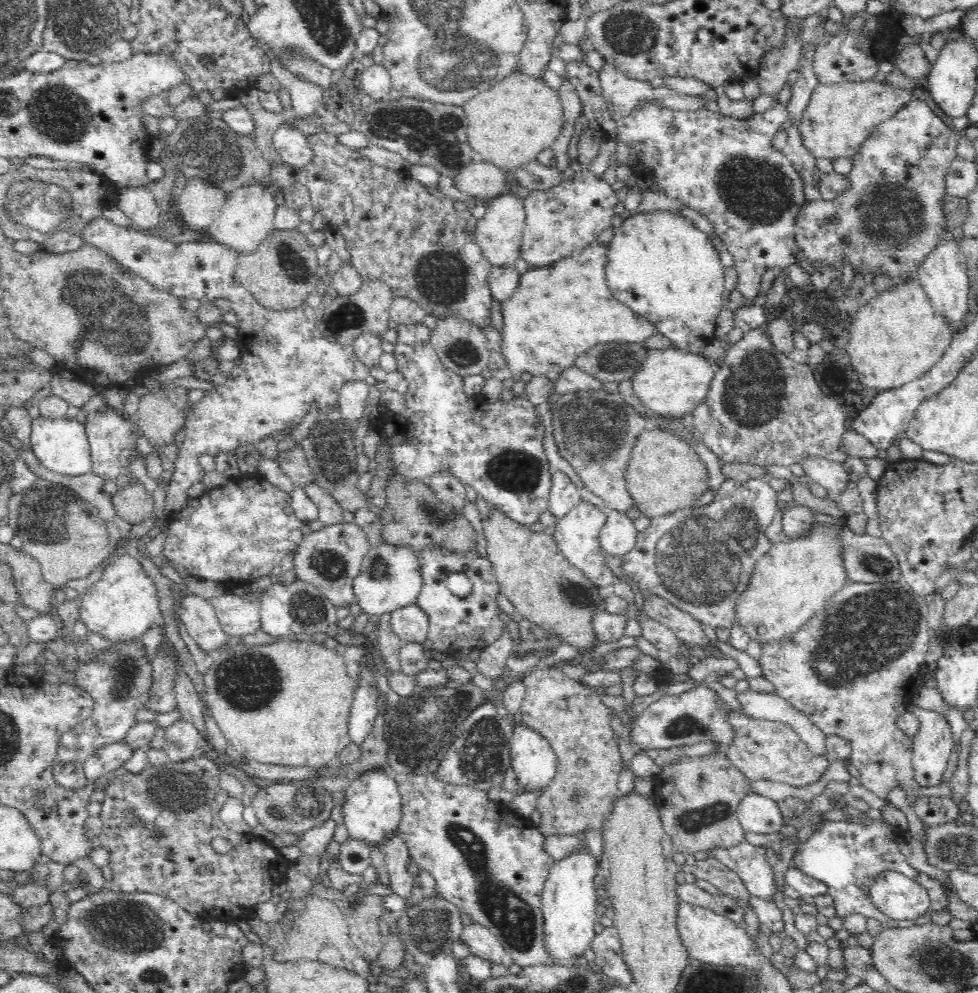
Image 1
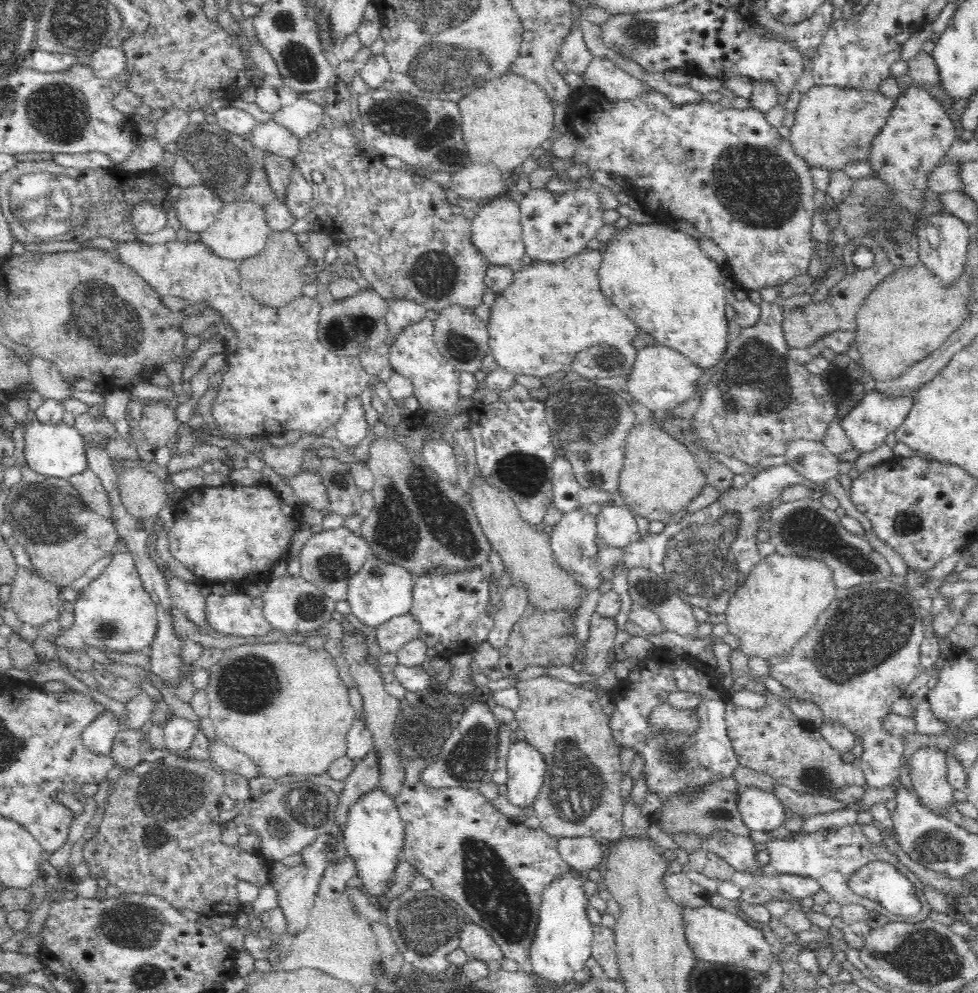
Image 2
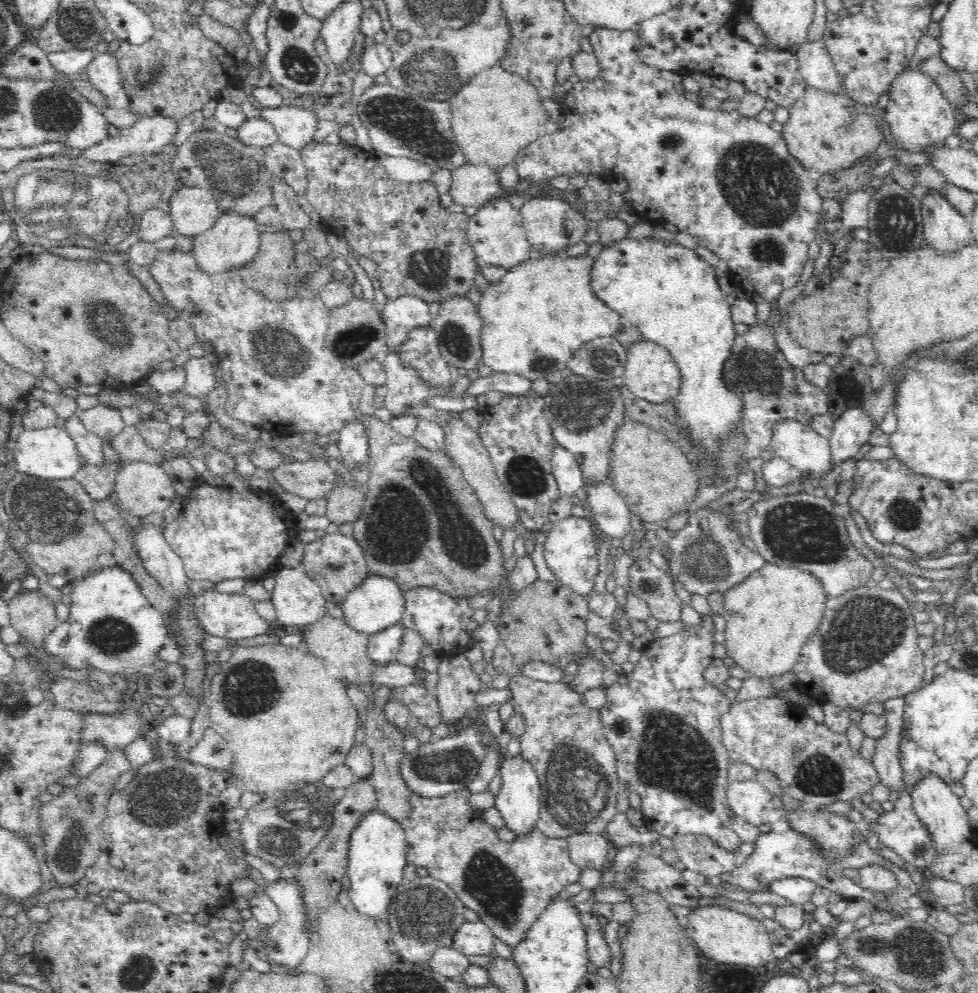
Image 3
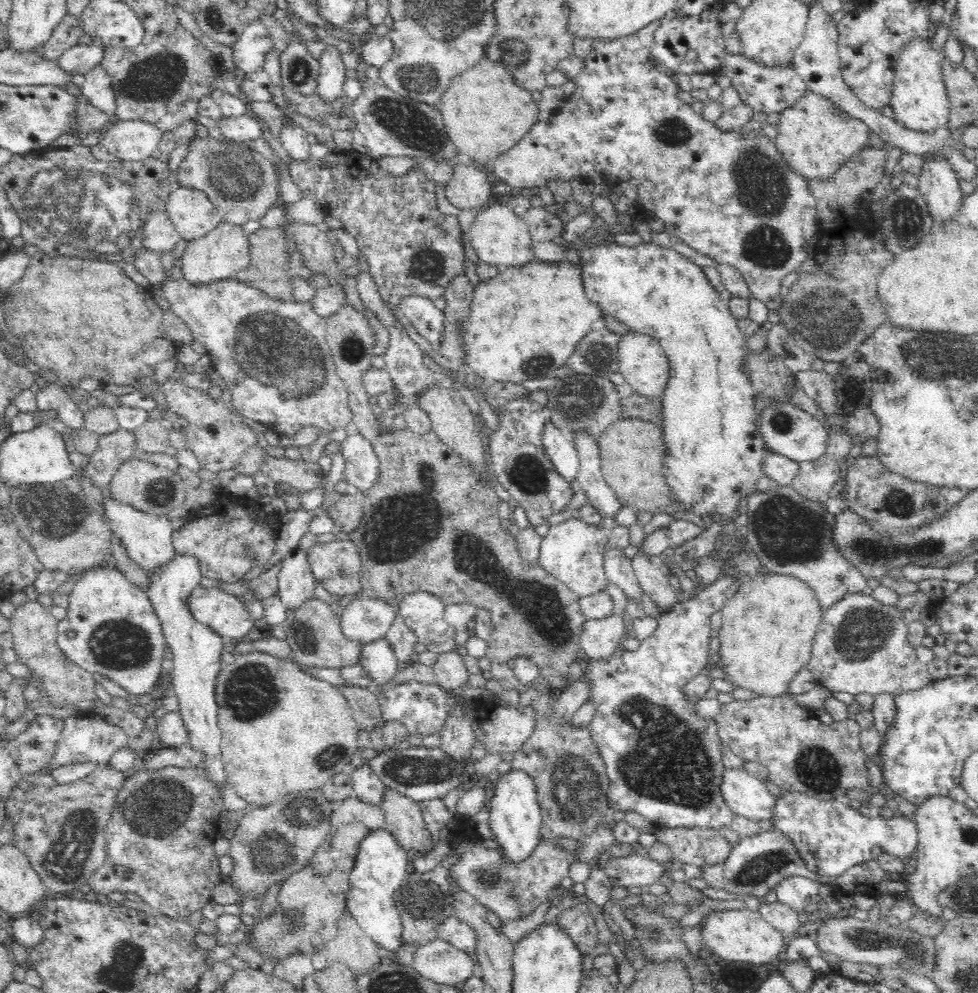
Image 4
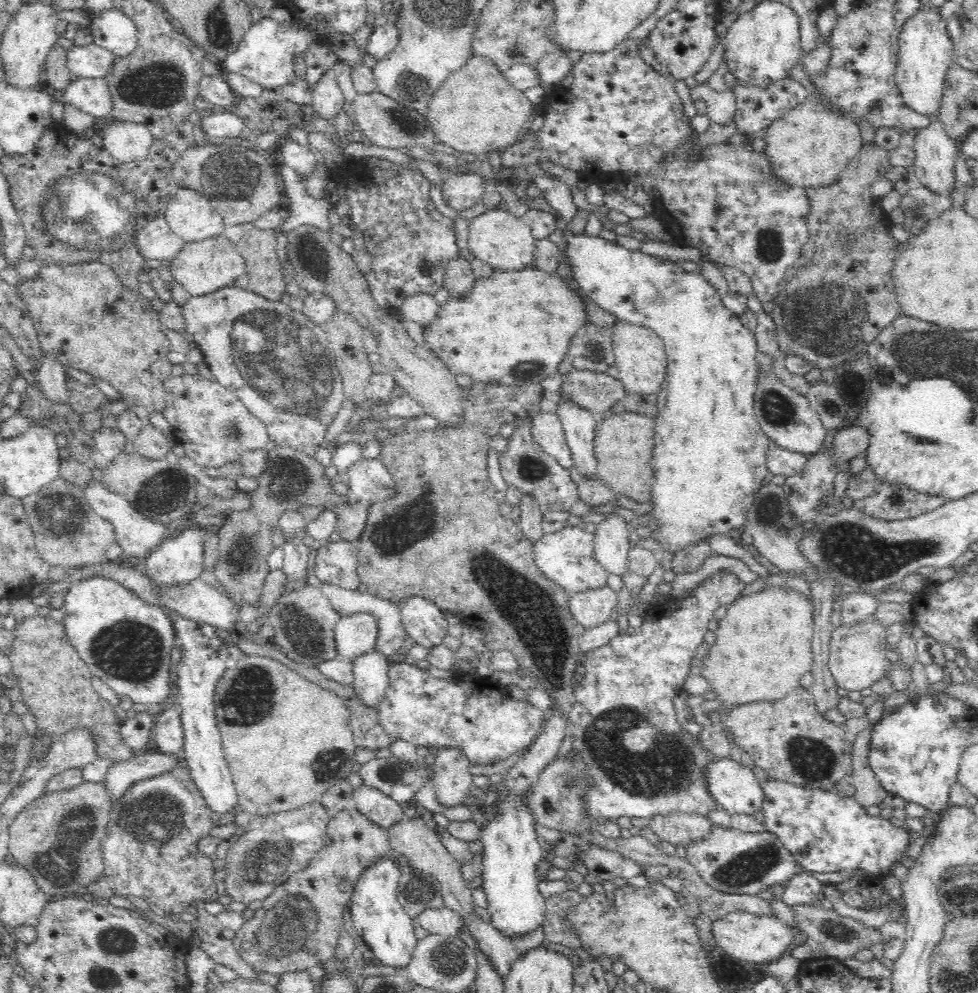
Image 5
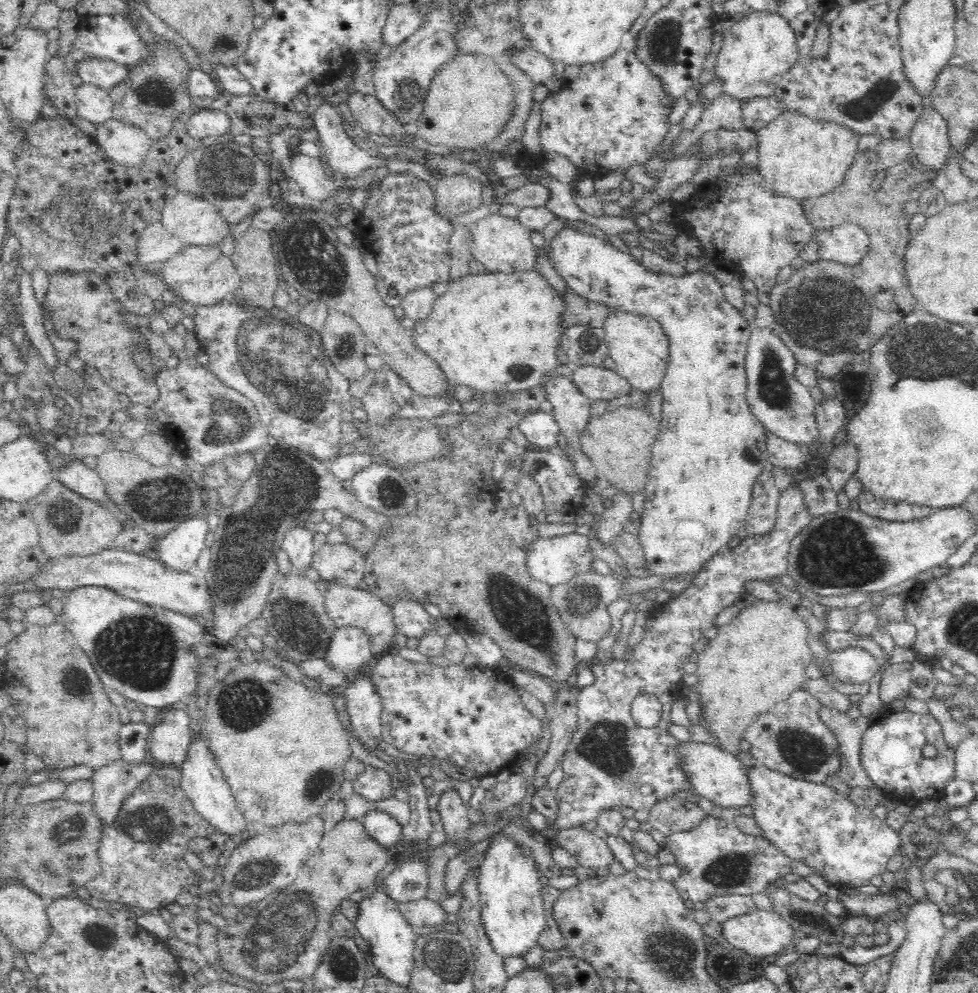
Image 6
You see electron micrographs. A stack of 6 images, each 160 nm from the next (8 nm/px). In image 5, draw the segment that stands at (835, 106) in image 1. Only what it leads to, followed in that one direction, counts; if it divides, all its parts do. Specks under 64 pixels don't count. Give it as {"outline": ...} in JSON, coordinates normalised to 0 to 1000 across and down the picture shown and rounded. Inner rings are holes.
{"outline":[[[828,97],[814,109],[807,111],[802,119],[789,123],[779,134],[783,147],[781,154],[786,160],[789,175],[803,186],[816,189],[838,189],[850,186],[857,181],[859,174],[869,165],[869,162],[879,153],[883,140],[877,123],[866,120],[853,111],[838,106],[836,99]]]}

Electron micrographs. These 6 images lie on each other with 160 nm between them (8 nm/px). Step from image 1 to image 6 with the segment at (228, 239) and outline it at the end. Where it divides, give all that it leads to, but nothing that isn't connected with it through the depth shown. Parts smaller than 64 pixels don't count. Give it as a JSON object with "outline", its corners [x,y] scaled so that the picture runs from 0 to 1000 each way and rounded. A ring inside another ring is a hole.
{"outline":[[[190,247],[184,256],[163,269],[169,285],[182,305],[192,305],[200,309],[220,308],[228,304],[233,296],[243,290],[245,279],[236,259],[227,255],[225,247]]]}

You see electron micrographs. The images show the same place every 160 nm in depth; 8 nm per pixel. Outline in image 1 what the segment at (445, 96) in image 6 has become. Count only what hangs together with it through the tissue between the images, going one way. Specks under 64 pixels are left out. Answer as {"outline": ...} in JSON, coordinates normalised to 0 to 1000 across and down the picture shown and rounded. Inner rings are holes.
{"outline":[[[528,70],[513,83],[503,87],[503,91],[495,91],[495,93],[487,95],[472,109],[479,117],[478,138],[480,144],[484,153],[486,155],[489,153],[487,160],[510,167],[519,177],[522,177],[529,169],[548,161],[548,157],[555,151],[563,149],[577,125],[571,92],[561,88],[555,80],[549,80]]]}

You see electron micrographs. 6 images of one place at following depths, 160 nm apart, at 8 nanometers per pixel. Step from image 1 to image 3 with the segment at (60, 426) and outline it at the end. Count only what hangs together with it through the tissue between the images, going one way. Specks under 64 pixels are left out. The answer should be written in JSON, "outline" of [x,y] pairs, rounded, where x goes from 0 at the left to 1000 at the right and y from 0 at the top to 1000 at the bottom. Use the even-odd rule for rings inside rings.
{"outline":[[[57,428],[41,433],[25,433],[14,449],[16,475],[42,483],[65,484],[76,480],[84,469],[82,462],[82,456],[70,434]]]}

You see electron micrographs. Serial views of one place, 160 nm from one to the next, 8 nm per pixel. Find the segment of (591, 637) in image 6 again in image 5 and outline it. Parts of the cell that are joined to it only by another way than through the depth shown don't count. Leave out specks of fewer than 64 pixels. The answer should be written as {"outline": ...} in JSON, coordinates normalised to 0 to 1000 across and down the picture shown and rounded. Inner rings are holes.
{"outline":[[[622,588],[606,591],[603,594],[595,594],[581,603],[582,616],[585,617],[587,624],[590,624],[593,630],[596,630],[598,634],[603,634],[603,632],[609,632],[609,630],[625,624],[626,613],[631,608],[631,600],[631,597]]]}

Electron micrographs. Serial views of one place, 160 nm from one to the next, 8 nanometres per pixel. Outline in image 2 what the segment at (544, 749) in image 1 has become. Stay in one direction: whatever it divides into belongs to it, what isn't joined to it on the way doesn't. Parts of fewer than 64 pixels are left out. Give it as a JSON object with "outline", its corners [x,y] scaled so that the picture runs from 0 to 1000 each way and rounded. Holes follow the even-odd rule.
{"outline":[[[537,745],[520,750],[518,762],[519,807],[530,815],[545,815],[555,794],[557,769],[552,758]]]}

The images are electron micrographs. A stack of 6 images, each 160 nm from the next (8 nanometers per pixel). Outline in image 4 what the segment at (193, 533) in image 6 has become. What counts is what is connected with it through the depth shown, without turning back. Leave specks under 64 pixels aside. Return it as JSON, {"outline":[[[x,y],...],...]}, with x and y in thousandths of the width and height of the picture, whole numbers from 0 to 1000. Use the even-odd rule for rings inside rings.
{"outline":[[[178,557],[172,566],[160,571],[151,581],[148,598],[156,608],[166,627],[171,651],[176,654],[178,673],[174,679],[175,698],[183,705],[183,717],[192,736],[192,749],[206,759],[206,769],[213,787],[227,798],[233,790],[233,779],[227,761],[227,736],[223,729],[221,685],[225,679],[229,647],[232,644],[221,638],[214,630],[198,624],[191,605],[196,594],[204,588],[207,571],[199,558]]]}

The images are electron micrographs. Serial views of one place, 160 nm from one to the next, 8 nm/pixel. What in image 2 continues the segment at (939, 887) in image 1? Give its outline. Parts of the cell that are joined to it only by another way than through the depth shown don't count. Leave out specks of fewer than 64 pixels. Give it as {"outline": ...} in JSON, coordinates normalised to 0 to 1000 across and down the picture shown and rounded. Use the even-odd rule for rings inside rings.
{"outline":[[[873,830],[872,832],[863,832],[859,835],[842,835],[835,838],[818,838],[810,844],[791,844],[783,848],[783,856],[785,857],[785,862],[787,862],[787,868],[785,870],[779,871],[777,876],[773,876],[770,882],[774,885],[777,882],[785,884],[785,882],[798,882],[800,880],[808,881],[818,881],[819,883],[831,884],[836,888],[840,895],[843,895],[849,902],[849,904],[857,907],[858,909],[873,910],[879,909],[891,917],[898,917],[906,922],[910,928],[918,926],[916,920],[908,917],[906,913],[895,910],[889,905],[882,905],[879,901],[875,902],[867,894],[867,884],[873,878],[877,878],[881,872],[885,872],[888,868],[894,868],[894,866],[900,866],[903,868],[908,868],[912,870],[918,877],[922,878],[928,883],[928,886],[934,890],[936,901],[941,907],[942,915],[936,920],[937,926],[947,926],[947,922],[950,922],[952,918],[952,913],[947,907],[945,901],[945,890],[939,883],[937,883],[930,876],[922,871],[916,862],[914,862],[906,852],[902,849],[900,851],[895,851],[889,848],[888,844],[883,842],[879,830]]]}

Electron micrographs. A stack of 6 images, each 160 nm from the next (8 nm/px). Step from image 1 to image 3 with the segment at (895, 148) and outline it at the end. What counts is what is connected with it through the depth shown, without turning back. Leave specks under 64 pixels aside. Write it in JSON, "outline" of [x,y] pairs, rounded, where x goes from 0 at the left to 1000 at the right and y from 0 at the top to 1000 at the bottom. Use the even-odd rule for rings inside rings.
{"outline":[[[926,67],[909,89],[910,102],[903,112],[910,124],[910,132],[916,138],[916,147],[926,153],[941,153],[951,144],[961,144],[972,135],[978,127],[978,114],[972,103],[963,95],[963,90],[953,76],[939,68]]]}

